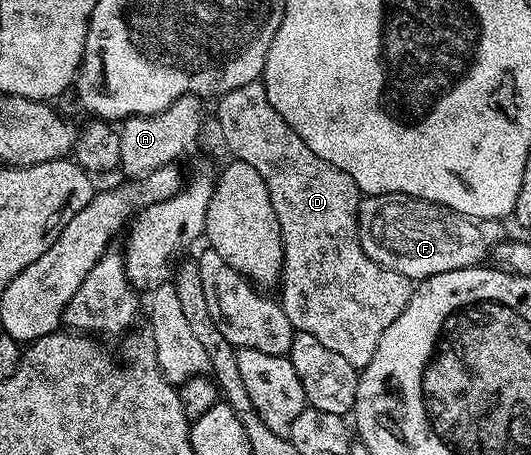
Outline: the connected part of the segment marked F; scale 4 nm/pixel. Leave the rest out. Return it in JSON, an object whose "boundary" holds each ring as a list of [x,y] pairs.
{"boundary":[[[369,195],[361,198],[356,220],[358,237],[365,253],[379,267],[402,273],[413,281],[428,279],[438,273],[450,273],[454,269],[479,267],[505,238],[499,219],[471,219],[469,215],[452,211],[440,203],[427,203],[425,199],[414,199],[407,195]]]}

